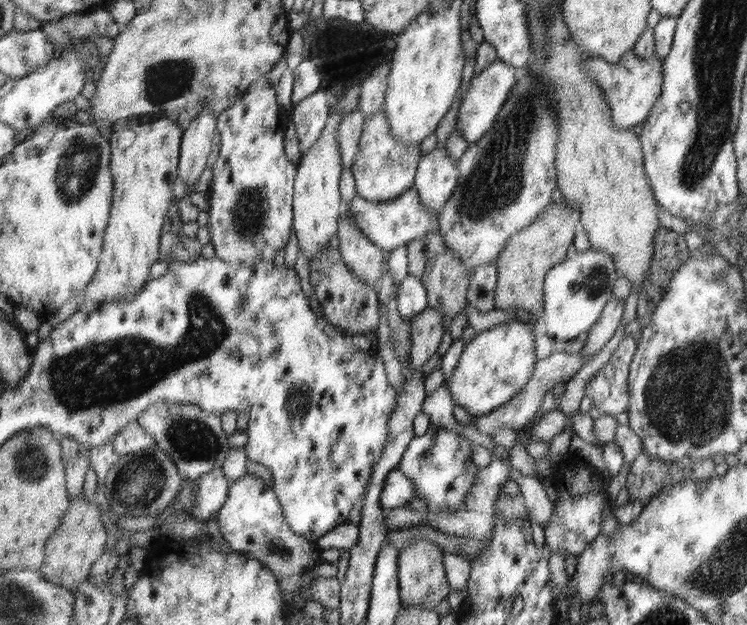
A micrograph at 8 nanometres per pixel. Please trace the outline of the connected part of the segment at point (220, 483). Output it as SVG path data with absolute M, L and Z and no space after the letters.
M217 466L211 472L197 478L195 483L198 494L191 504L191 517L207 521L213 514L217 515L227 502L232 482L225 476L225 470Z

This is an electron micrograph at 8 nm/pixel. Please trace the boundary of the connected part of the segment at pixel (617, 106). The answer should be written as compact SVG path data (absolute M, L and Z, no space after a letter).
M630 50L619 63L592 57L581 63L583 69L587 69L587 75L603 87L606 99L613 109L614 123L619 129L631 129L637 124L644 124L663 94L663 58L657 54L649 59L641 58L634 50Z

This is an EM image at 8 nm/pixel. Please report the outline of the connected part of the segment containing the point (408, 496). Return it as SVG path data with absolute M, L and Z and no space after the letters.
M397 468L389 472L383 495L381 496L381 505L386 512L405 507L411 500L417 497L416 486L413 479Z

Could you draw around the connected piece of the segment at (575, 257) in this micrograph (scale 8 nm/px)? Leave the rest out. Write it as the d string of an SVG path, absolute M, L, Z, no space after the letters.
M591 249L570 252L567 259L555 265L546 277L545 306L540 318L546 324L547 334L559 341L587 336L601 317L609 299L614 296L618 278L618 269L612 254Z

